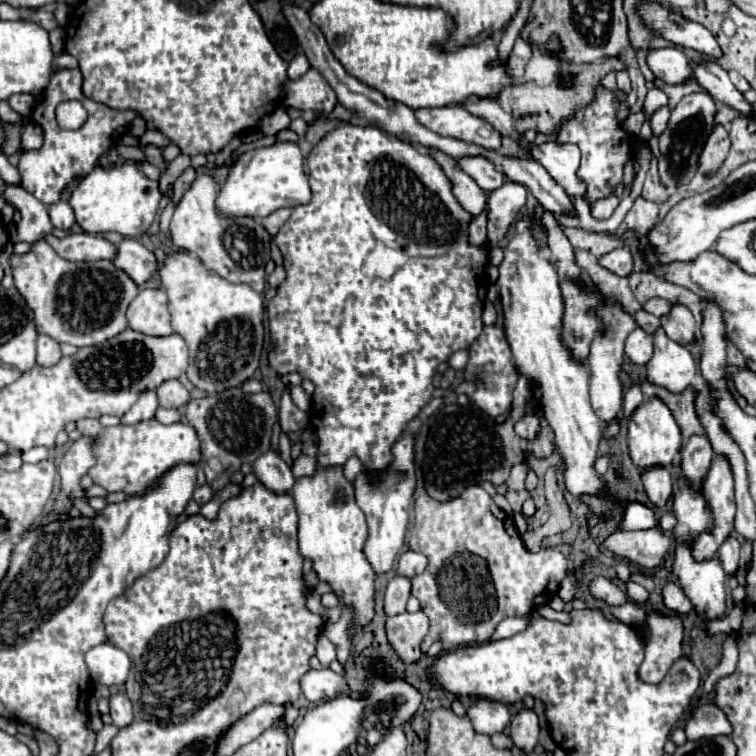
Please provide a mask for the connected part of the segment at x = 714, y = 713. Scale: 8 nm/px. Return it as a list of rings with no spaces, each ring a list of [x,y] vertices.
[[[702,704],[688,718],[684,732],[688,740],[702,740],[708,736],[728,736],[732,726],[716,704]]]

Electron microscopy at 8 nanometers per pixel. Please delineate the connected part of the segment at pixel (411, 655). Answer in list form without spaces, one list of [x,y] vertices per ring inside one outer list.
[[[422,610],[410,614],[402,612],[386,620],[386,636],[394,652],[404,664],[412,664],[422,656],[422,642],[428,636],[430,620]]]

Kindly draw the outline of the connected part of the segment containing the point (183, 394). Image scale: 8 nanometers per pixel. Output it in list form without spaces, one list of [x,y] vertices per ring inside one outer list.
[[[178,380],[164,382],[162,386],[156,388],[156,394],[158,394],[158,402],[162,408],[180,408],[190,402],[188,390]]]

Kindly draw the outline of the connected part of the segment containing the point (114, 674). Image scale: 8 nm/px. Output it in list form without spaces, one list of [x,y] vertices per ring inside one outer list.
[[[104,642],[86,652],[86,666],[94,682],[104,686],[120,686],[126,682],[132,662],[124,650]]]

